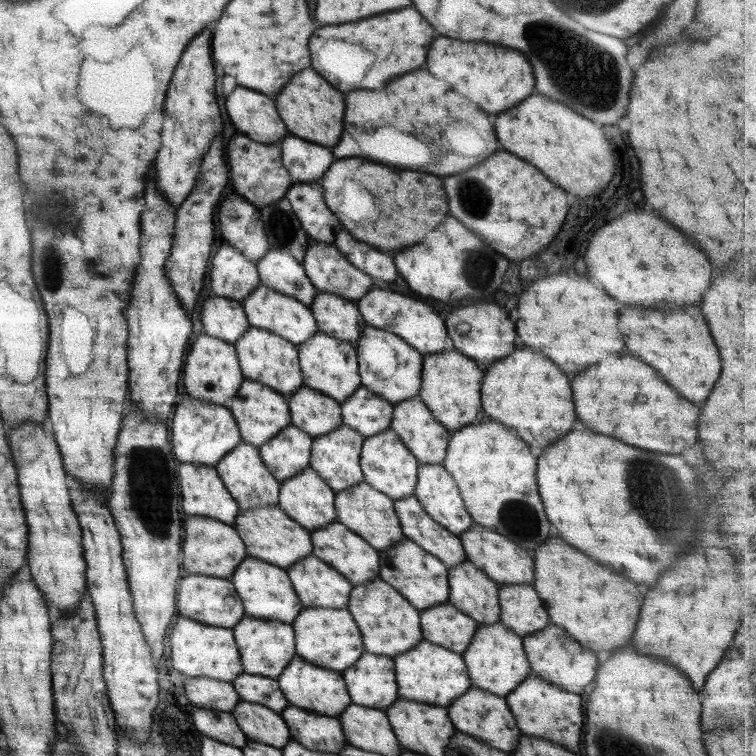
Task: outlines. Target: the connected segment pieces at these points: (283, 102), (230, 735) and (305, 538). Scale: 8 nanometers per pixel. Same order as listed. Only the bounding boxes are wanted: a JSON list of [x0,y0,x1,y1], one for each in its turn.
[[275,68,345,149],[193,710,248,748],[235,506,311,568]]

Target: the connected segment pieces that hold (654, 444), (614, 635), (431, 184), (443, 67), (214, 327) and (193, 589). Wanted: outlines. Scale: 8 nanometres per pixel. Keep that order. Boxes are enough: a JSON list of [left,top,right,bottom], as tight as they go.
[[571,356,699,455],[533,538,643,652],[319,158,447,253],[425,38,533,114],[200,296,250,345],[176,574,243,629]]

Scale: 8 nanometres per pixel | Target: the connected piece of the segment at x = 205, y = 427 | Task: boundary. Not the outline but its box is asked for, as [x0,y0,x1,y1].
[171,397,241,467]

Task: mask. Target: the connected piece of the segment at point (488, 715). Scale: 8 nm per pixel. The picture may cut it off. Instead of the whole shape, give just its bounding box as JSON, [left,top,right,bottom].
[447,688,519,754]

